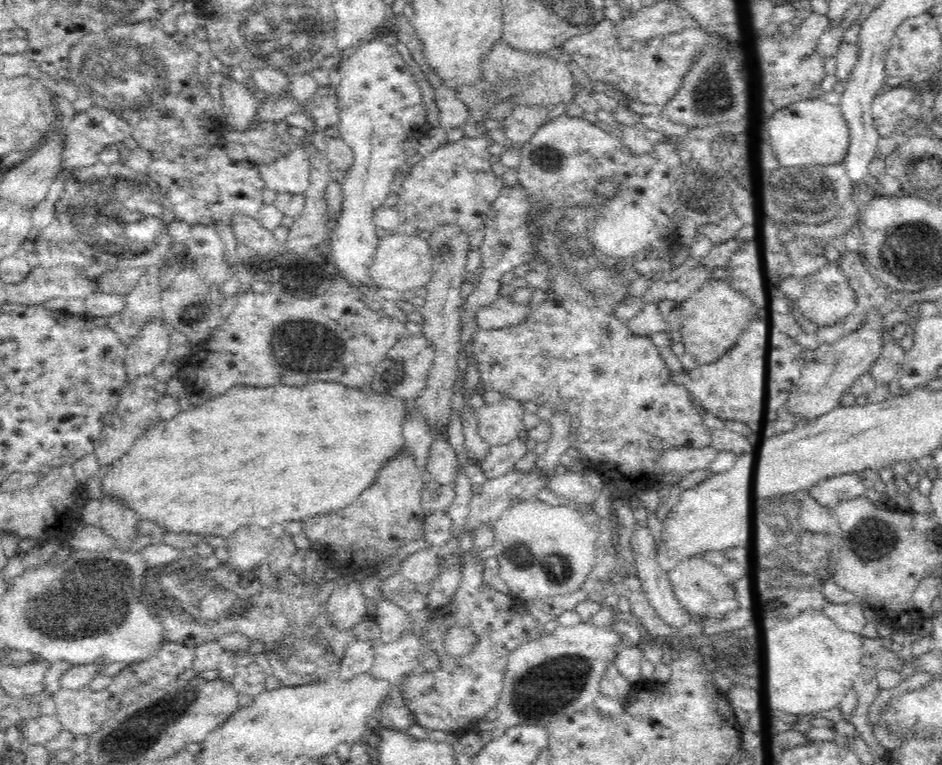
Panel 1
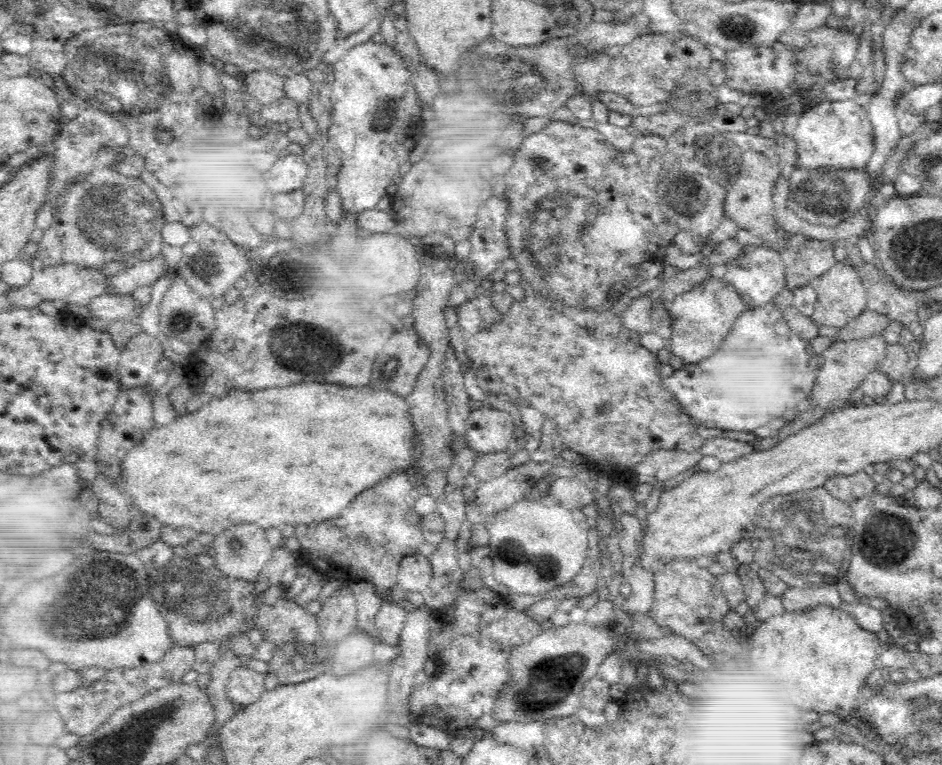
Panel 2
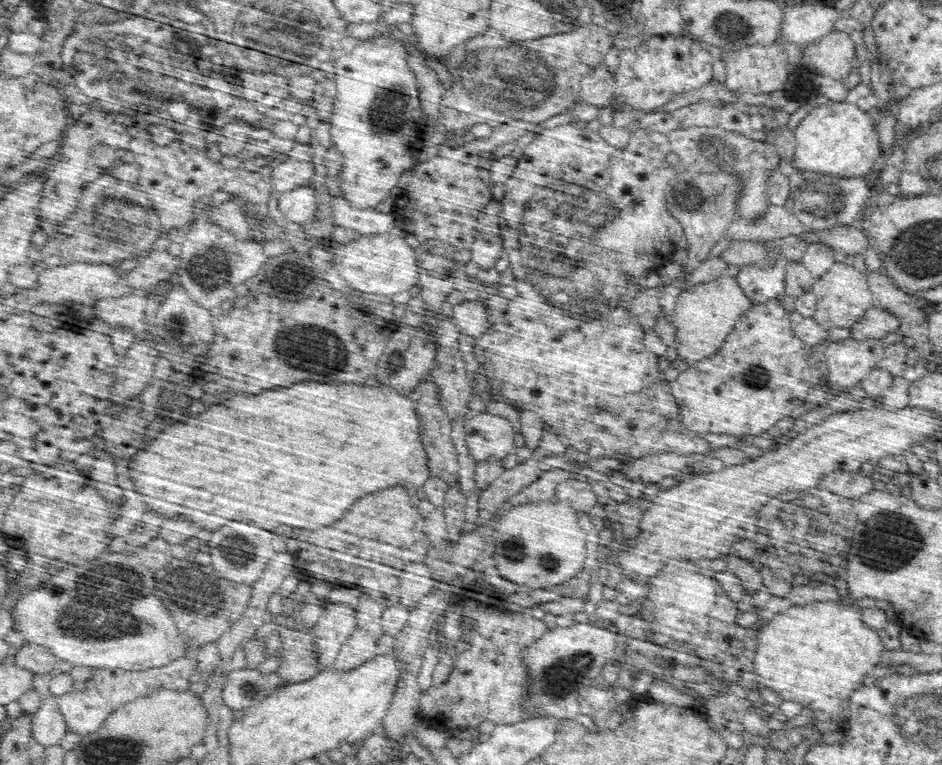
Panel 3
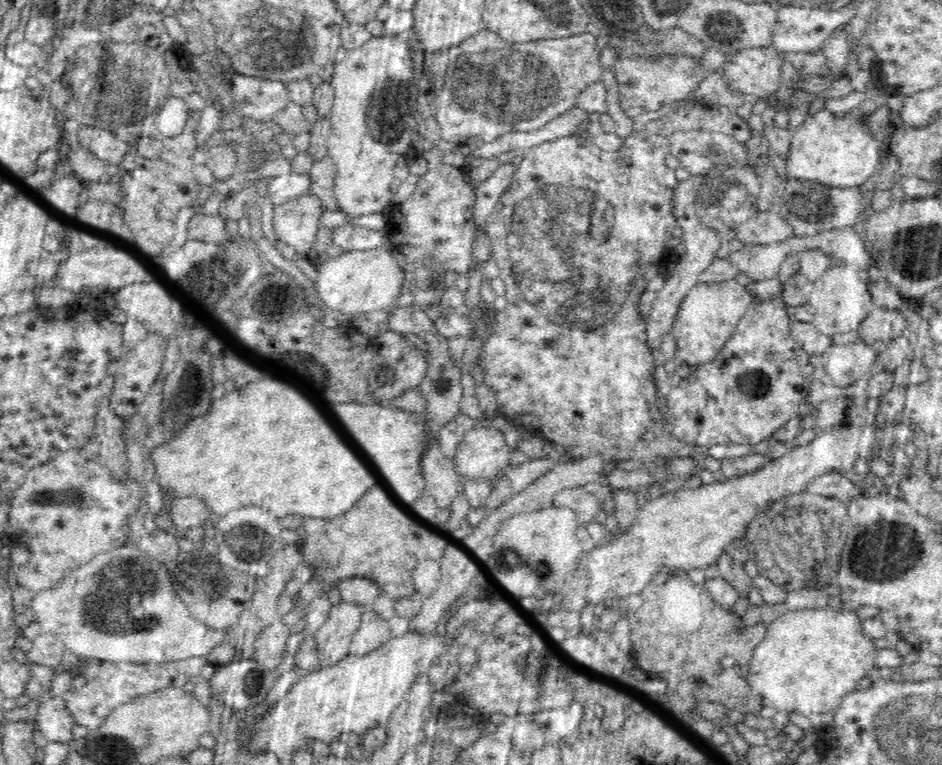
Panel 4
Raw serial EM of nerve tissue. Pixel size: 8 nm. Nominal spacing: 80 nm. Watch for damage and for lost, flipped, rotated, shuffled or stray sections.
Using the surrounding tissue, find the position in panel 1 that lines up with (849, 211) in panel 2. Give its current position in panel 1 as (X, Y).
(835, 212)

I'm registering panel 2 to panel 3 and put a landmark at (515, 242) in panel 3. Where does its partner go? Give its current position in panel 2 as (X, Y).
(515, 242)

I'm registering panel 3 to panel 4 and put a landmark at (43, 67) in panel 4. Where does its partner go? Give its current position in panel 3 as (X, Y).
(52, 56)

